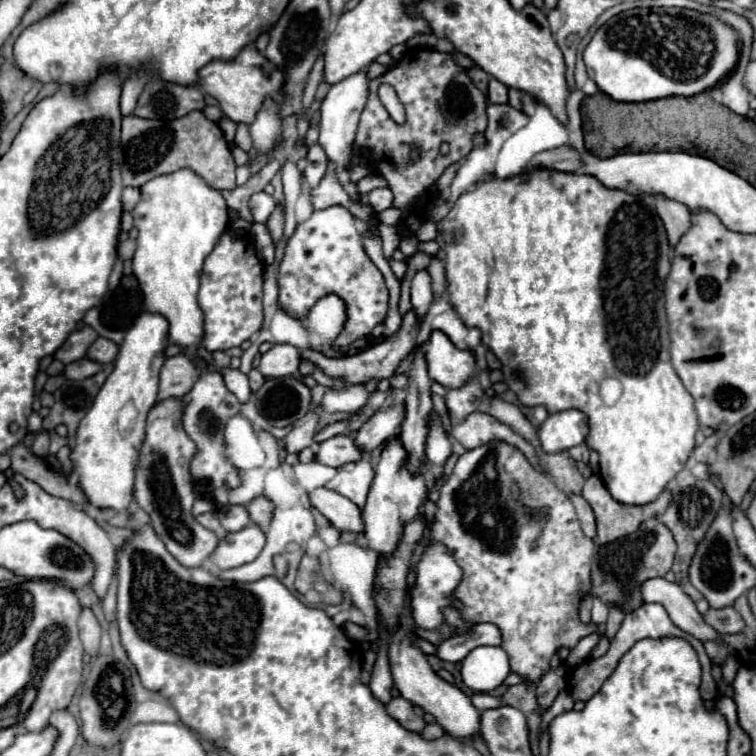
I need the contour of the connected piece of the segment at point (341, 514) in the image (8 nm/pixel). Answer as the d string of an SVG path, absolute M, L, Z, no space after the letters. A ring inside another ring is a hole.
M317 488L309 494L311 504L339 530L339 532L353 532L363 534L363 516L361 508L355 506L349 498L343 498L341 494Z

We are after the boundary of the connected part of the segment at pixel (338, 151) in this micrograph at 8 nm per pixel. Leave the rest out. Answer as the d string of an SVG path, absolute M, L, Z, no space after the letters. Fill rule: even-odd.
M357 72L351 74L347 78L343 78L341 82L333 84L321 104L321 124L319 124L319 146L325 150L327 158L335 164L337 174L339 174L339 182L343 184L343 188L353 196L359 198L357 190L355 190L355 182L349 180L349 162L351 162L351 154L353 154L353 140L355 140L355 132L357 132L357 124L359 124L359 116L363 112L363 106L367 104L367 90L369 86L369 78L365 72Z

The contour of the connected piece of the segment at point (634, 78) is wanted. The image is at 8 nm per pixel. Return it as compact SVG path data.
M633 8L603 24L583 52L589 78L617 102L647 102L665 96L695 96L715 86L737 64L737 34L717 18L683 8Z

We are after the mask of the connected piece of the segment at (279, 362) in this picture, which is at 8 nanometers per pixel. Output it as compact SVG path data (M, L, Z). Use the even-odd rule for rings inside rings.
M275 344L267 354L261 356L259 372L263 376L271 376L271 378L291 376L291 374L297 374L299 360L301 360L301 354L295 346Z

